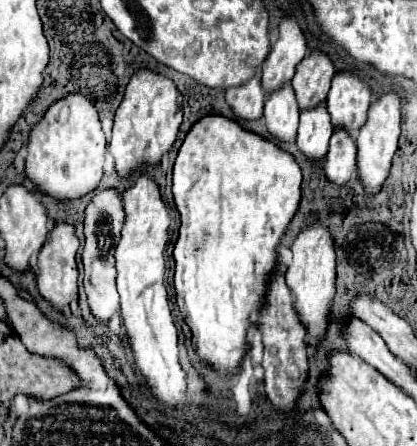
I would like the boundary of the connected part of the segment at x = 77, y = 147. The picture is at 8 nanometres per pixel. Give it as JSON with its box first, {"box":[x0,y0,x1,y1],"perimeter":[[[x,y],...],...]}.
{"box":[26,91,106,203],"perimeter":[[[76,91],[54,101],[44,117],[32,127],[28,137],[26,173],[48,195],[72,203],[74,199],[92,193],[102,179],[106,137],[100,129],[96,107],[90,99]]]}

